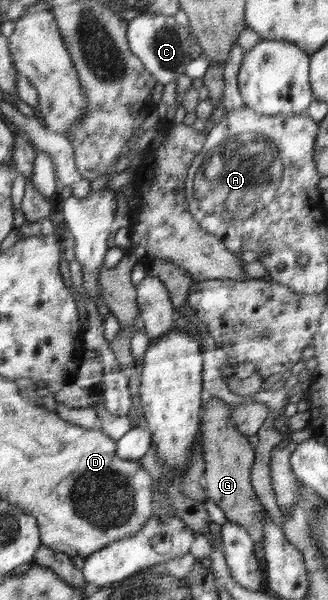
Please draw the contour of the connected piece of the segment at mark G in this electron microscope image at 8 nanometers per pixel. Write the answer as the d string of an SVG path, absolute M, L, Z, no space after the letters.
M218 397L205 399L206 408L201 412L202 423L202 451L204 451L204 461L206 469L204 470L203 480L205 493L208 500L212 500L222 511L224 511L227 521L241 526L253 539L253 543L262 542L263 528L261 525L264 516L268 516L266 508L258 499L250 483L250 471L254 463L254 439L239 432L238 425L232 420L232 410L230 405Z

